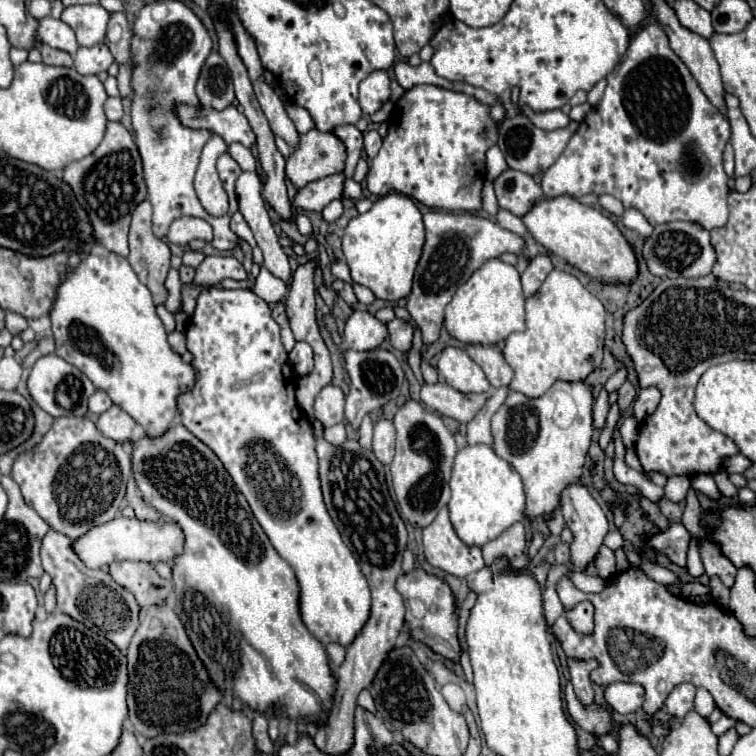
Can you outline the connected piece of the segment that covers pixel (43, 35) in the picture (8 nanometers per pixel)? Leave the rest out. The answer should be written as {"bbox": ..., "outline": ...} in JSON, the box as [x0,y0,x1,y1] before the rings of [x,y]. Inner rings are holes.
{"bbox":[37,16,79,54],"outline":[[[51,16],[41,20],[37,38],[39,38],[39,42],[49,44],[51,48],[57,48],[57,50],[65,50],[69,54],[75,54],[79,50],[75,32],[63,20],[55,20]]]}

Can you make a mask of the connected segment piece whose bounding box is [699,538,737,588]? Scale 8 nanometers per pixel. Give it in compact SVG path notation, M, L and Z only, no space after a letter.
M701 538L699 540L699 548L701 548L701 558L703 558L703 564L705 564L705 570L711 576L719 576L721 582L731 588L735 584L735 574L737 574L737 568L719 552L719 546L709 542L707 538Z

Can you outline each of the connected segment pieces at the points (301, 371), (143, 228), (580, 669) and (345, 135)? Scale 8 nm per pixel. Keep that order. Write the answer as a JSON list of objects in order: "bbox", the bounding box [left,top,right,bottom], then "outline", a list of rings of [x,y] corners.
[{"bbox":[289,342,315,378],"outline":[[[297,342],[295,348],[293,348],[293,352],[289,354],[289,362],[293,366],[293,372],[299,378],[311,374],[313,366],[315,366],[313,364],[313,350],[311,350],[311,346],[307,342]]]},{"bbox":[129,202,171,304],"outline":[[[141,202],[133,212],[129,232],[129,264],[139,280],[145,280],[153,294],[153,302],[165,304],[167,288],[165,278],[171,270],[171,250],[167,242],[159,240],[151,230],[151,204]]]},{"bbox":[569,659,598,704],"outline":[[[595,659],[589,662],[577,662],[577,660],[569,660],[569,670],[571,670],[571,682],[575,686],[575,694],[579,696],[581,704],[593,704],[595,702],[595,692],[591,688],[591,680],[589,680],[589,672],[598,667]]]},{"bbox":[333,126,363,178],"outline":[[[339,126],[333,130],[333,134],[345,144],[347,148],[347,164],[345,164],[345,174],[347,178],[353,176],[355,166],[359,162],[361,150],[363,150],[363,134],[355,126]]]}]

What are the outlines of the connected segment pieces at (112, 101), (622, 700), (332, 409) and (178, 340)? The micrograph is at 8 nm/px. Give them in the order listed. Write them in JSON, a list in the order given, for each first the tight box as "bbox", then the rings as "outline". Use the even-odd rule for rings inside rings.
[{"bbox":[105,98,123,122],"outline":[[[109,98],[109,100],[105,102],[105,114],[107,114],[107,120],[111,120],[111,122],[119,122],[121,116],[123,116],[121,98]]]},{"bbox":[605,682,643,714],"outline":[[[613,682],[605,688],[605,702],[619,714],[635,712],[643,706],[643,686],[629,682]]]},{"bbox":[315,386,345,426],"outline":[[[325,386],[317,398],[315,398],[315,418],[323,424],[323,426],[333,426],[343,422],[343,406],[345,406],[345,396],[341,392],[341,388],[337,386]]]},{"bbox":[168,330,187,355],"outline":[[[174,330],[172,333],[168,334],[168,342],[171,348],[173,348],[173,350],[175,350],[175,352],[179,353],[180,355],[187,352],[186,338],[183,332]]]}]

